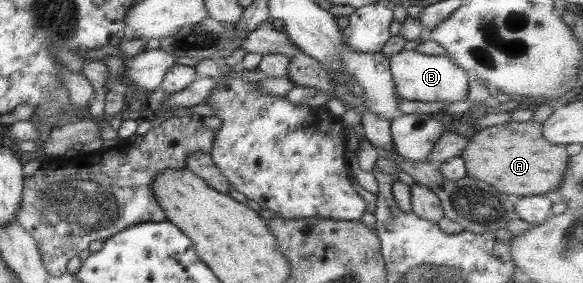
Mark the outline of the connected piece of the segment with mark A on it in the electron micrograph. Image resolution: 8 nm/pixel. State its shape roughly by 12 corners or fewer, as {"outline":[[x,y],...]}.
{"outline":[[536,122],[467,135],[465,175],[508,196],[556,189],[566,149]]}

